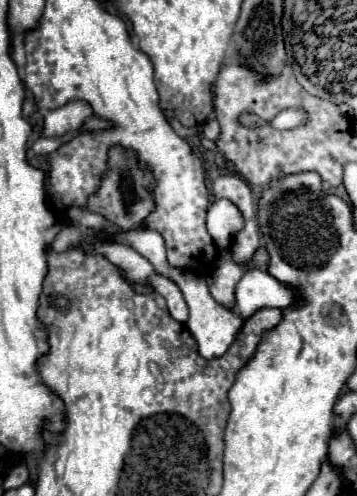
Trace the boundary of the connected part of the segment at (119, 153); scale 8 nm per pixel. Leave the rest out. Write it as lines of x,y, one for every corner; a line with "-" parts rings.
112,146
108,150
106,164
108,164
108,170
100,180
100,188
88,198
86,210
104,216
108,222
118,226
122,232
144,230
144,220
156,208
152,200
152,188
156,186
156,178
152,176
152,170
142,168
138,162
138,154
122,146

